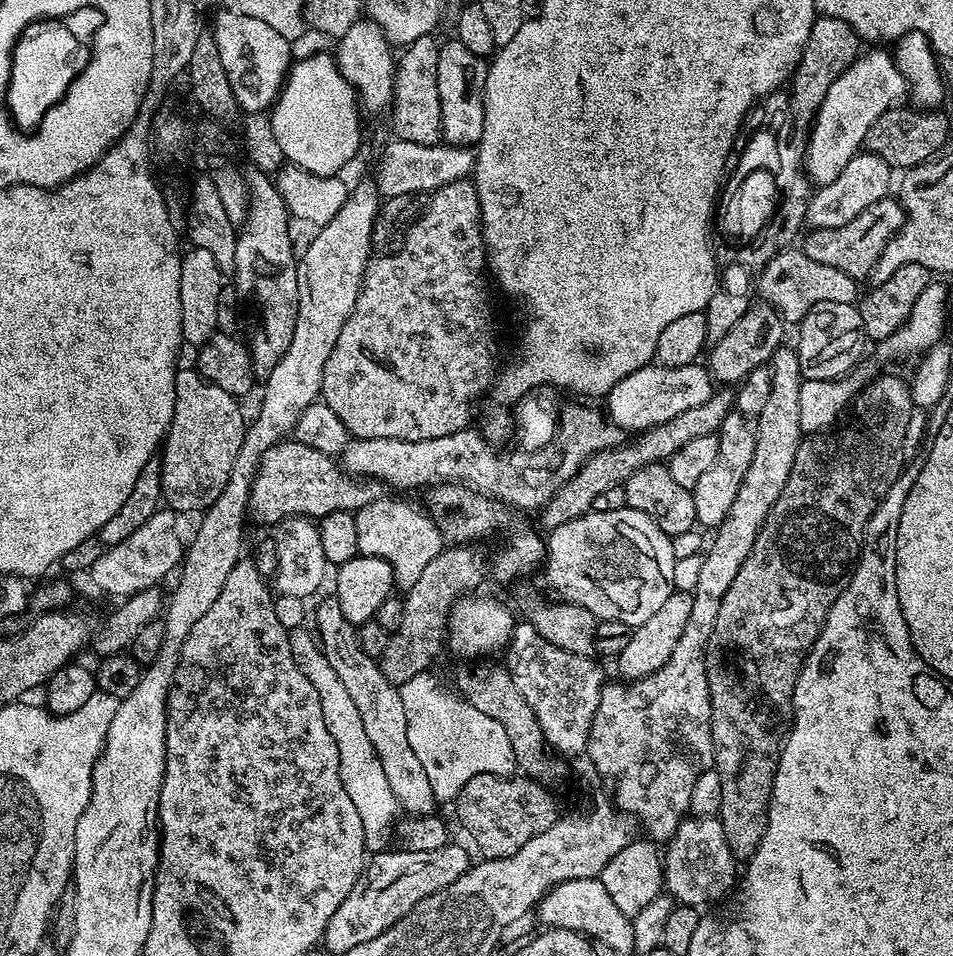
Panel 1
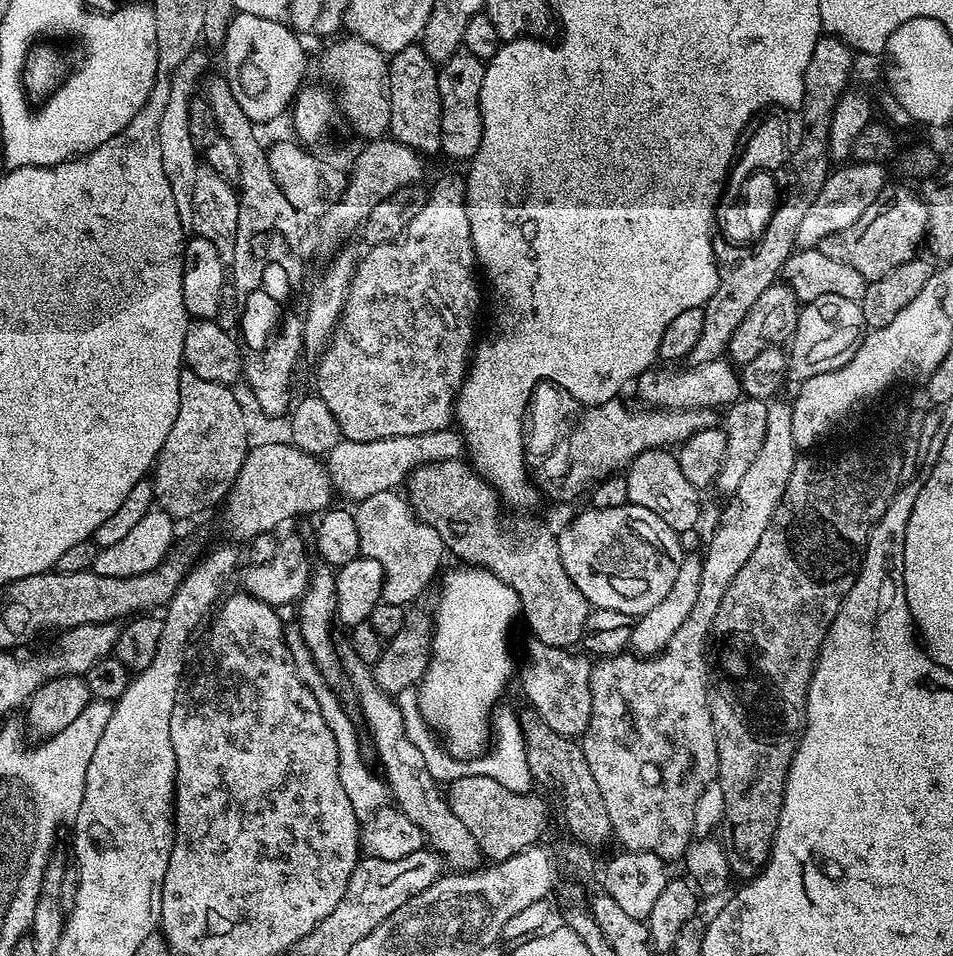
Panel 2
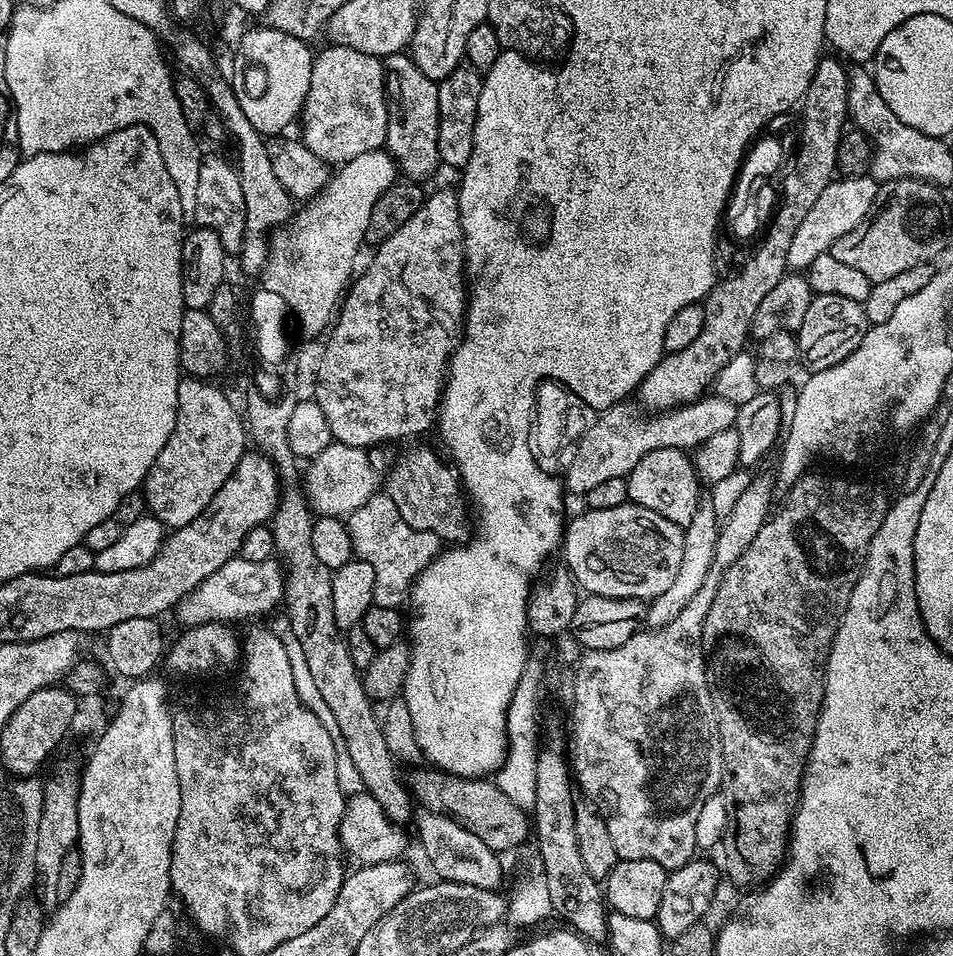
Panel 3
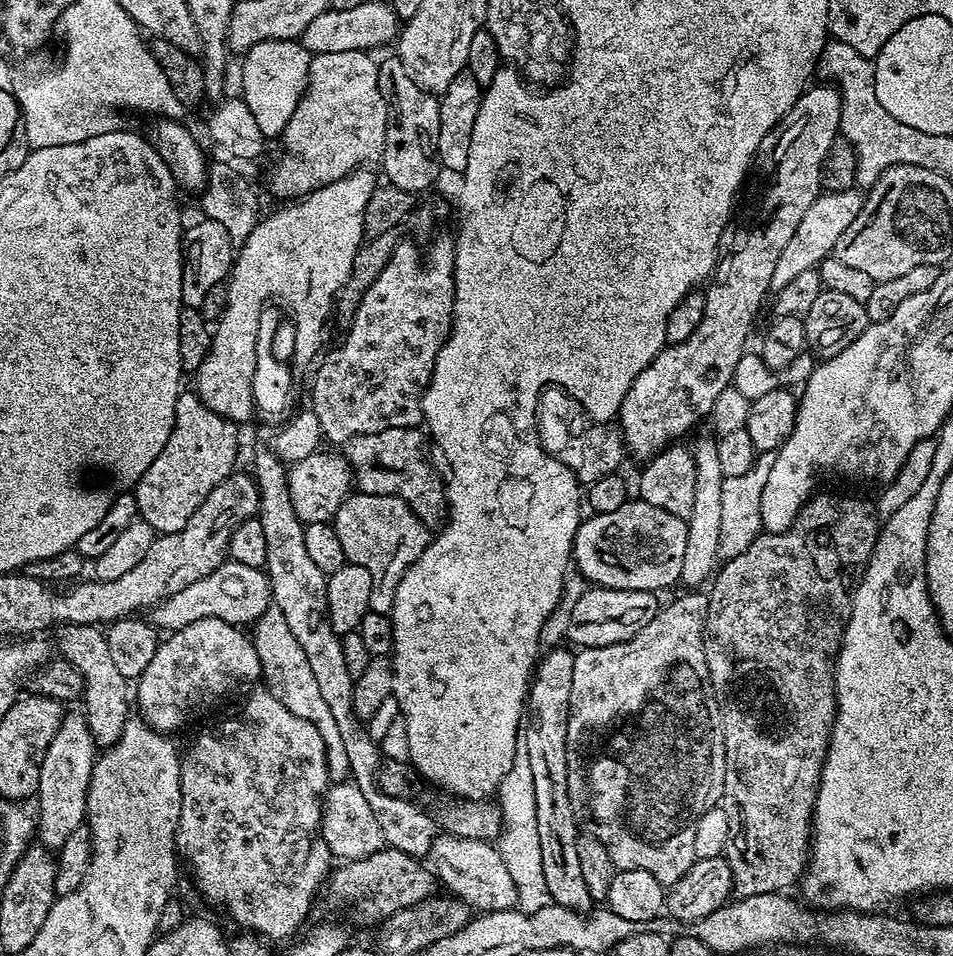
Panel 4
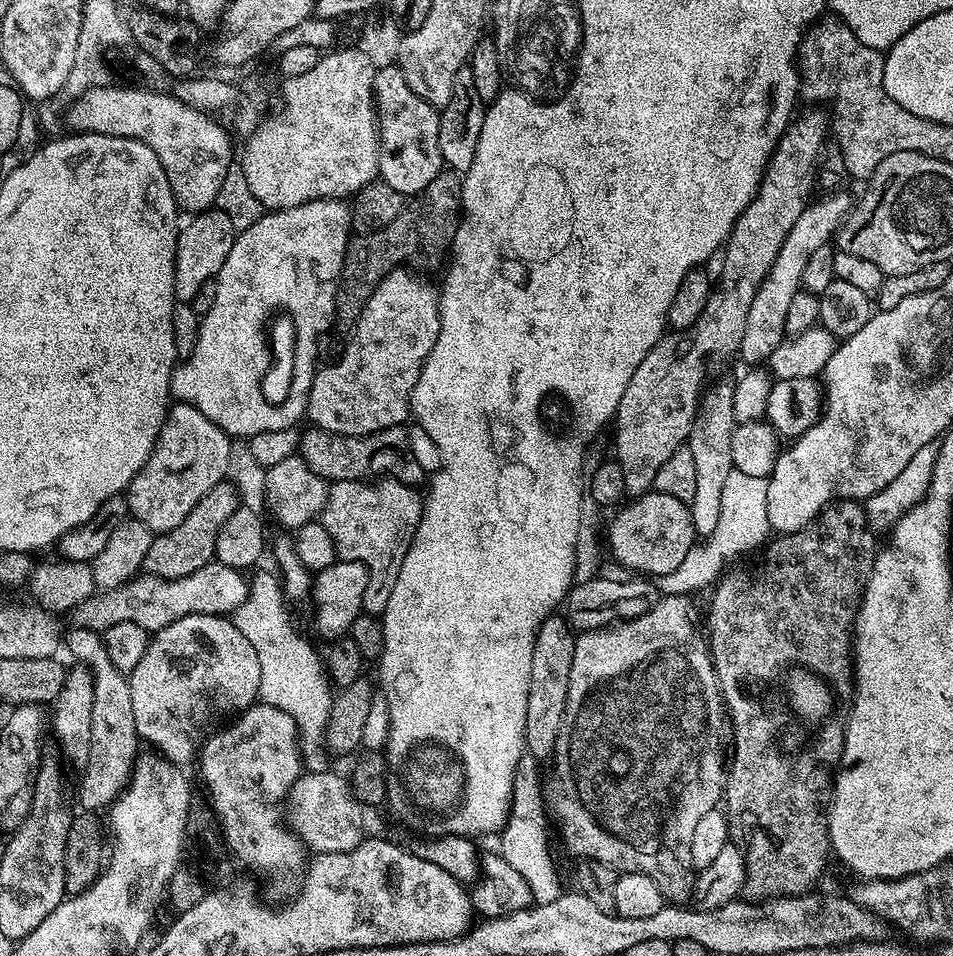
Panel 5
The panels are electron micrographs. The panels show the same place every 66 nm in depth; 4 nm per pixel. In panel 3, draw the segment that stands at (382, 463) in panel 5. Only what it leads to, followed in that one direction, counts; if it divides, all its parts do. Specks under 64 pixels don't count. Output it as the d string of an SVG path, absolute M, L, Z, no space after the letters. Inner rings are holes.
M412 448L386 472L382 488L414 530L429 532L448 546L463 544L470 536L470 504L460 474L443 455L428 448Z

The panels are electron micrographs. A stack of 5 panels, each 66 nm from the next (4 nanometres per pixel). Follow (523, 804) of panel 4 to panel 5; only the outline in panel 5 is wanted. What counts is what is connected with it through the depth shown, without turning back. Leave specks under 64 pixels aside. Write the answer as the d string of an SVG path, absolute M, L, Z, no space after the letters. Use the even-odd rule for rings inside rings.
M525 754L516 768L516 777L512 783L512 811L508 813L508 823L499 833L499 855L504 857L530 886L532 898L536 904L549 904L562 894L560 876L556 873L556 864L552 861L552 852L548 849L548 830L544 826L544 808L546 802L540 794L540 774L536 770L537 757Z

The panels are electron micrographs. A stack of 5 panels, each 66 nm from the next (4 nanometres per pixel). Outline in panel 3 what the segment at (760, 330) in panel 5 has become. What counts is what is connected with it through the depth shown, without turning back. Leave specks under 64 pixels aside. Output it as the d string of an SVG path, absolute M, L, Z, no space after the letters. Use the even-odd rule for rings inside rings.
M870 174L833 178L826 186L826 190L822 190L818 202L810 206L806 218L802 218L802 226L798 226L797 232L794 233L788 255L789 269L807 270L814 262L814 258L831 250L834 242L842 238L842 234L850 234L850 230L854 230L854 226L858 226L858 222L866 218L876 197L877 187L878 181Z

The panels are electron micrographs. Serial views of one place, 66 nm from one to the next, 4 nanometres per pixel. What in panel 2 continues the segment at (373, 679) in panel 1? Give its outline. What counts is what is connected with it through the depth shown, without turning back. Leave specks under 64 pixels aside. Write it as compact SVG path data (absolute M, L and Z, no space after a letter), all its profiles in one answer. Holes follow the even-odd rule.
M350 646L340 648L340 664L344 667L347 683L356 687L360 695L360 712L368 723L368 732L372 735L372 744L380 758L383 781L390 789L391 799L414 826L424 832L427 847L440 857L445 865L452 870L475 870L481 867L482 855L476 836L462 826L462 821L454 814L448 805L441 785L432 777L426 766L426 758L414 742L408 737L406 712L403 707L396 705L397 701L387 696L374 681L372 670L366 662L362 662Z

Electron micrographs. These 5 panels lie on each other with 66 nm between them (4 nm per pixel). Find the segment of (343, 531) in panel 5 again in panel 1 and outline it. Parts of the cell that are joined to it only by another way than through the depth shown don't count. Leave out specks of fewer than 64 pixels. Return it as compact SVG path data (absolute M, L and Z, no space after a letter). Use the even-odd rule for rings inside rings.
M381 498L370 502L370 506L362 506L355 512L358 526L358 550L361 556L373 556L390 562L394 570L396 588L407 590L418 582L422 570L445 547L446 541L440 535L436 521L427 511L414 508L402 500Z

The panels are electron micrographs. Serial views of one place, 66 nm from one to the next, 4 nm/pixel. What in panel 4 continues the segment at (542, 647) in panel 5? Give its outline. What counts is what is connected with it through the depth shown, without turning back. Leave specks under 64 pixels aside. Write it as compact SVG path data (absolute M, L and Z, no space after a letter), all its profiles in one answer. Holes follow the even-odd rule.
M552 648L546 652L539 657L530 680L526 701L528 717L522 732L522 746L526 750L526 758L530 758L530 770L534 777L538 842L542 845L542 868L546 874L551 903L561 904L575 912L587 912L593 907L594 901L586 890L582 858L578 858L578 842L582 832L578 827L577 805L570 802L566 766L566 726L570 718L570 685L574 682L574 655L564 648Z

